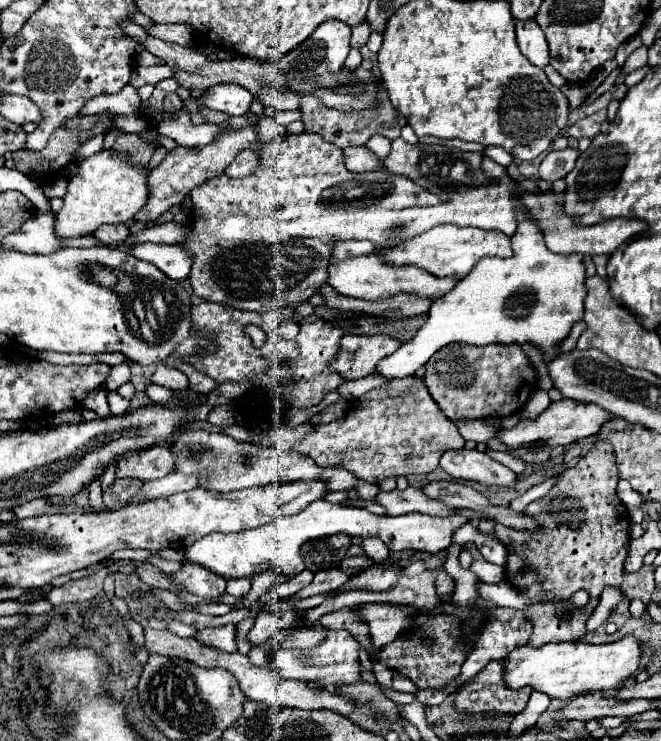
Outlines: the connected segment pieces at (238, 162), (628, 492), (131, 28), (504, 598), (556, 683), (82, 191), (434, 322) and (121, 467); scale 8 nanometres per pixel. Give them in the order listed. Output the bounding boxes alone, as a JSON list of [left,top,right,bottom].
[[224,150,258,178],[618,479,642,510],[120,21,148,38],[476,582,530,608],[504,636,642,700],[56,148,148,238],[376,192,586,378],[116,446,174,480]]

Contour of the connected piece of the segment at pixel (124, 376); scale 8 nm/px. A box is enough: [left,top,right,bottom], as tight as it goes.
[106,362,130,390]

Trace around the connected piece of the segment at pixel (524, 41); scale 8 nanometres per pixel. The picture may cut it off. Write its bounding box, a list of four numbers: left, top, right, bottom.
[516,20,550,68]

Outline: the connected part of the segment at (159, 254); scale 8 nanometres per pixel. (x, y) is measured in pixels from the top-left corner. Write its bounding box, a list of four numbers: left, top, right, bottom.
[128,242,192,280]

